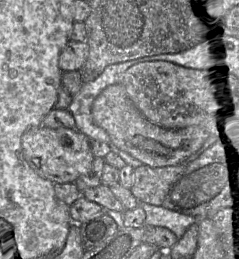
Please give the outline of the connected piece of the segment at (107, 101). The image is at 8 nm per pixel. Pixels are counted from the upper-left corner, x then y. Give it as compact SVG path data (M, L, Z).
M121 83L107 86L93 101L92 118L104 129L111 141L133 158L150 167L174 166L196 152L208 134L199 126L166 129L147 120L133 105Z

